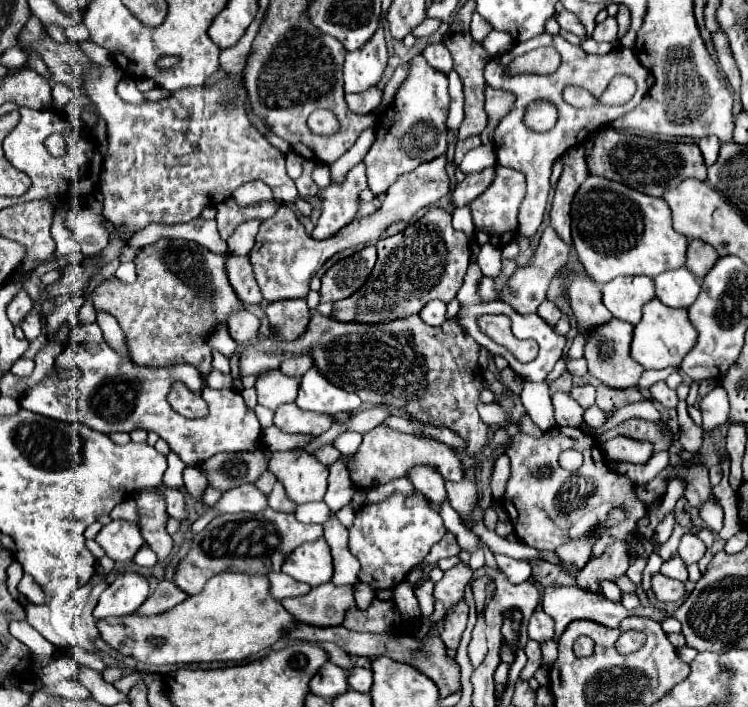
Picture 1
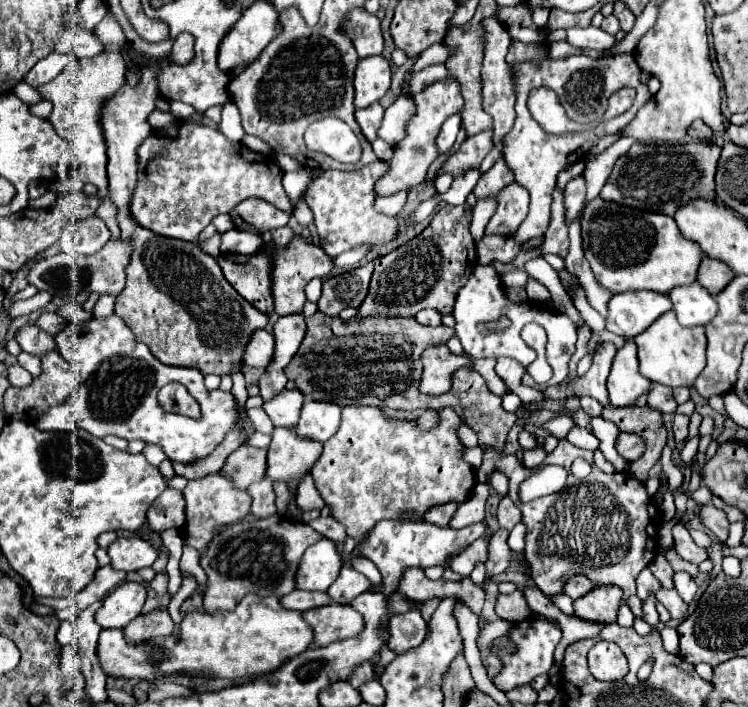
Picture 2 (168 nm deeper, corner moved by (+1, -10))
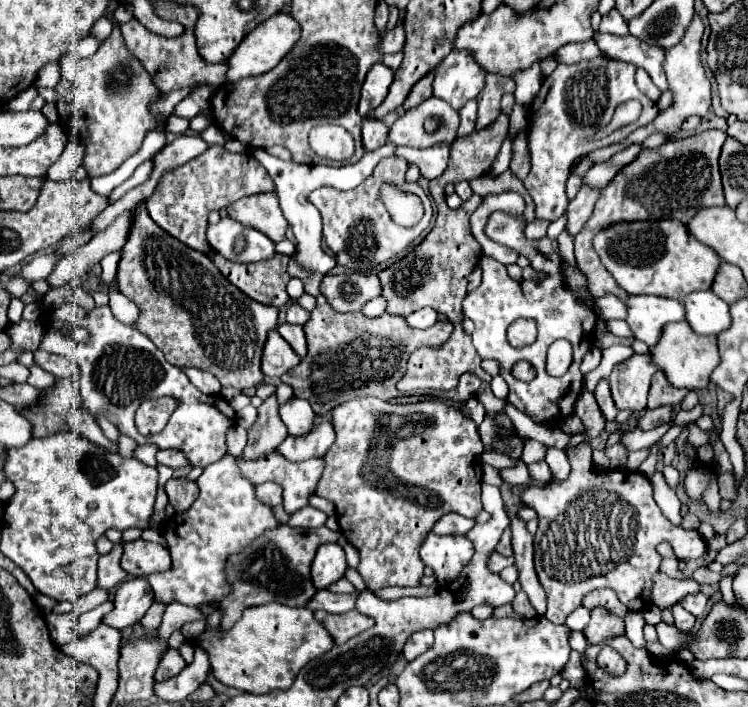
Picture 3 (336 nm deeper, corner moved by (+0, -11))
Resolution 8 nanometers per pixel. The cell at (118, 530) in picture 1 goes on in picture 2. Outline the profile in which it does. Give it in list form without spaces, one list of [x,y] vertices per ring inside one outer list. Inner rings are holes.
[[[119,537],[107,547],[107,553],[111,557],[111,567],[119,571],[151,567],[157,559],[157,551],[139,537]]]

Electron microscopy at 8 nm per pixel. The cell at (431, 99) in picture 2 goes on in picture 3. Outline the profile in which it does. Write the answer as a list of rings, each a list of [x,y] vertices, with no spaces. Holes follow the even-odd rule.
[[[452,50],[434,70],[434,96],[460,110],[468,100],[476,98],[486,84],[488,70],[482,68],[470,50]]]

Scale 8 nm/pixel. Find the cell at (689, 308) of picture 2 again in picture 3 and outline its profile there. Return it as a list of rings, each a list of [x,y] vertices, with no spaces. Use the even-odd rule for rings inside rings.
[[[712,290],[694,292],[694,296],[686,296],[682,304],[686,306],[686,320],[694,332],[704,336],[718,336],[730,328],[730,306]]]

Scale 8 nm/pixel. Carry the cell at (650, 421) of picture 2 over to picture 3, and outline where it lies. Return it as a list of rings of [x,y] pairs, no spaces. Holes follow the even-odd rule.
[[[668,404],[658,406],[658,408],[654,408],[654,410],[646,410],[646,414],[638,420],[640,430],[652,430],[652,428],[656,428],[656,426],[660,426],[660,424],[670,422],[670,418],[672,418],[670,412],[672,412],[672,406],[668,406]]]

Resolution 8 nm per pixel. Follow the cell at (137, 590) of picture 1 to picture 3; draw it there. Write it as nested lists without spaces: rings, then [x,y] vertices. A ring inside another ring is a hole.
[[[132,578],[118,586],[114,596],[114,610],[104,616],[104,624],[124,630],[140,622],[146,610],[154,604],[154,592],[146,578]]]

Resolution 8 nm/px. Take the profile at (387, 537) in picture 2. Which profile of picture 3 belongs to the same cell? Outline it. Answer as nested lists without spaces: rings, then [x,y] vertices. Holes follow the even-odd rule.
[[[430,532],[420,548],[420,558],[436,574],[438,586],[450,584],[470,562],[474,546],[466,536],[436,536]]]

